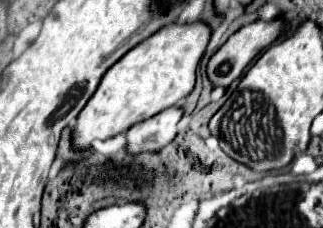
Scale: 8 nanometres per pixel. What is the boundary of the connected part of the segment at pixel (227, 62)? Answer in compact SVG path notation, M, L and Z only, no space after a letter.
M273 19L273 21L253 21L245 27L241 27L237 33L233 33L227 43L211 57L209 65L207 65L207 75L211 79L211 83L215 87L229 87L237 77L241 77L241 73L245 71L245 67L263 51L267 49L285 29L289 29L289 25L283 19Z

